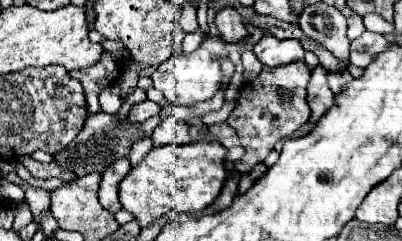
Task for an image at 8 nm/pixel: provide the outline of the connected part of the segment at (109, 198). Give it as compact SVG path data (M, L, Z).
M119 158L117 162L113 162L105 172L103 172L103 180L101 180L101 188L99 188L99 202L105 210L109 210L111 214L121 210L121 202L119 202L119 182L123 180L123 176L131 170L131 162L129 158Z

